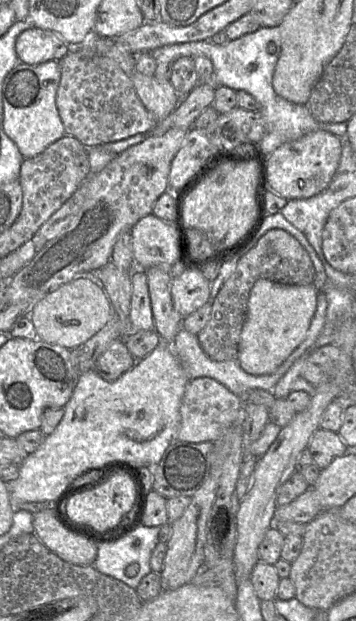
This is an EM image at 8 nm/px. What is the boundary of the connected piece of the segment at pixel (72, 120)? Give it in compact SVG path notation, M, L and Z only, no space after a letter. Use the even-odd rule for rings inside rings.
M76 51L58 60L61 69L56 94L56 106L65 133L76 138L86 148L120 141L136 134L149 134L156 120L139 99L131 75L126 74L112 58L98 54Z

